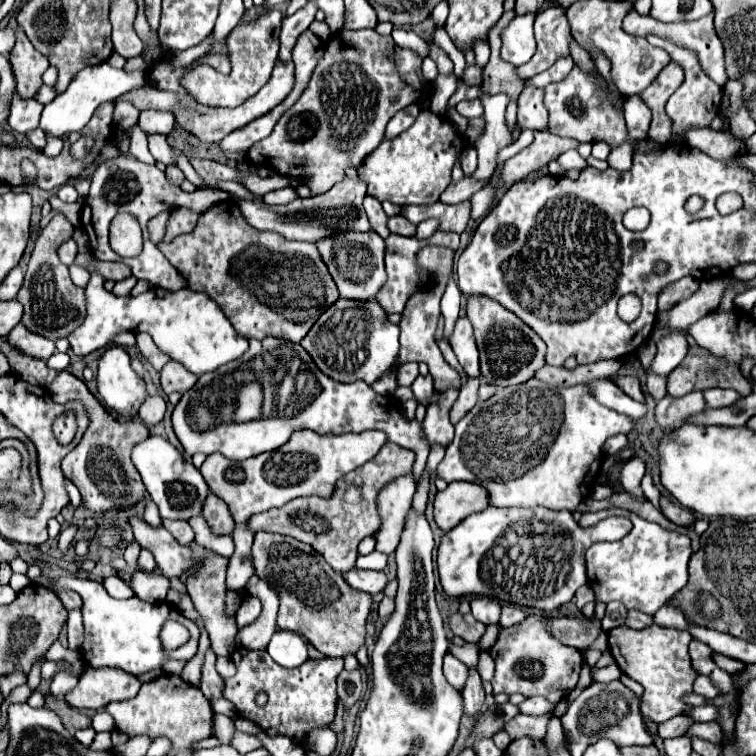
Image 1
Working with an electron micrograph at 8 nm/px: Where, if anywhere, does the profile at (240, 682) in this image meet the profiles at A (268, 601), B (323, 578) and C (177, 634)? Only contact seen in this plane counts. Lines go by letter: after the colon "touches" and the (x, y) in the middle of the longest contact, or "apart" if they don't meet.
A: touches (251, 650)
B: touches (334, 656)
C: apart

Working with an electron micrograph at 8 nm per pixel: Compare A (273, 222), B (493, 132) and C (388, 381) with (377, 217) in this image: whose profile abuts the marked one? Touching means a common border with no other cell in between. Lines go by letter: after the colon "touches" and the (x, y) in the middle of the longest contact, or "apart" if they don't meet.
A: touches (366, 213)
B: apart
C: apart

